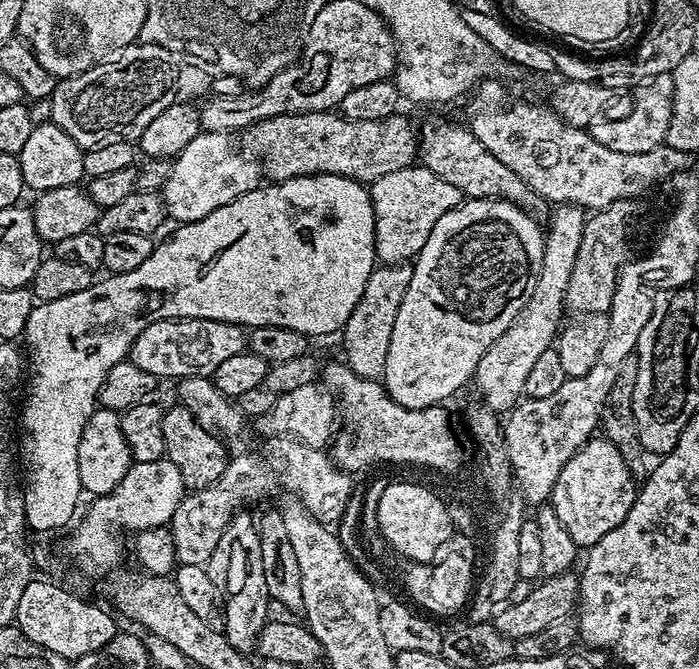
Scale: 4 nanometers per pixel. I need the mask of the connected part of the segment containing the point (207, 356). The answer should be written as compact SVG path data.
M206 318L159 320L146 326L146 330L136 336L130 359L134 366L146 370L146 374L154 374L157 378L211 377L212 373L218 370L218 366L222 366L222 362L234 358L234 354L245 351L245 348L246 332L238 324Z

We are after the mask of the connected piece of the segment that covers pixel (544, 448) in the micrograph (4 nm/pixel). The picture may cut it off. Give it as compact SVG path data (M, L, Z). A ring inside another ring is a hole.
M609 339L604 342L594 366L582 377L567 377L562 386L546 398L521 399L507 413L502 424L506 450L509 451L507 467L512 470L510 476L518 492L520 488L524 495L525 505L544 506L551 501L562 468L588 440L597 435L600 428L600 406L617 381L621 365L633 353L631 343L613 342Z

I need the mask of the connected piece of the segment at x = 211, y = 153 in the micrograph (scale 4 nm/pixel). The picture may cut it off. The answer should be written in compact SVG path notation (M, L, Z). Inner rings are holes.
M201 130L193 138L193 141L180 152L180 155L172 160L172 169L162 189L164 206L167 215L171 219L173 216L176 222L180 224L189 224L195 220L201 220L206 218L206 214L234 202L242 194L261 187L262 169L259 163L251 155L245 154L243 151L240 153L228 140L231 139L227 132L206 132Z

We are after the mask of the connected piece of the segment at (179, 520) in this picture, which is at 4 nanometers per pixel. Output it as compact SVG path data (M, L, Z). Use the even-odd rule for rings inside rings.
M233 455L218 482L210 487L193 489L187 493L172 515L168 531L173 540L175 556L179 565L207 565L222 536L222 532L240 507L248 506L268 497L276 488L278 480L254 456Z

